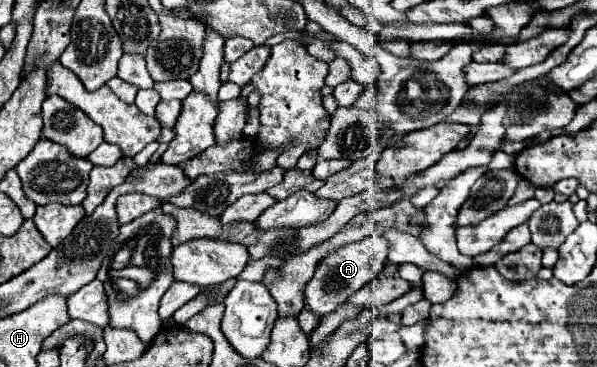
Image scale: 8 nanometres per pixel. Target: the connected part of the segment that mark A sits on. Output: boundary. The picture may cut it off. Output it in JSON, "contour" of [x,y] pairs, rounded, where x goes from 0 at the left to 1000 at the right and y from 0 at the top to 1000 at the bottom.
{"contour":[[[621,640],[621,646],[605,651],[598,662],[581,662],[571,678],[551,689],[531,722],[528,749],[521,755],[521,766],[508,787],[511,837],[518,837],[534,864],[561,847],[561,837],[568,826],[578,826],[581,809],[588,809],[611,771],[618,771],[618,760],[631,755],[642,738],[645,711],[648,711],[648,689],[652,689],[652,657],[645,646],[635,646],[635,640]]]}

